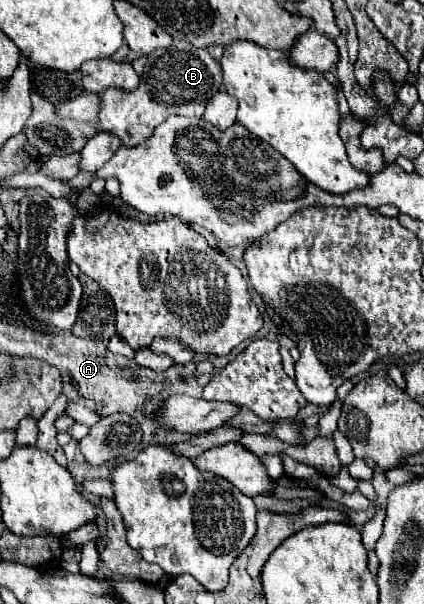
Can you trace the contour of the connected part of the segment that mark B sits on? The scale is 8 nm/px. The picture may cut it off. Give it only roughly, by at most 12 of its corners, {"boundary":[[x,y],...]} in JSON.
{"boundary":[[185,41],[147,55],[135,91],[99,95],[99,125],[141,145],[169,115],[201,117],[221,65]]}

